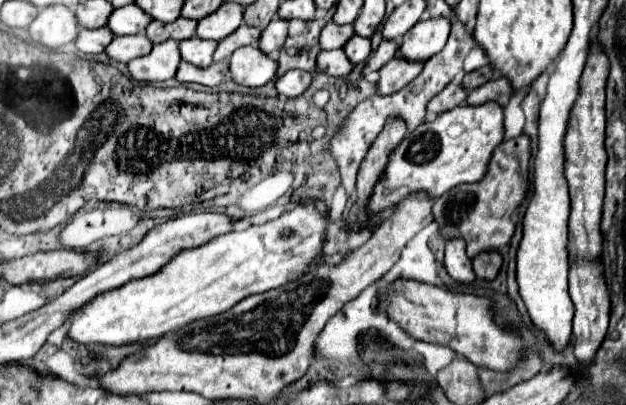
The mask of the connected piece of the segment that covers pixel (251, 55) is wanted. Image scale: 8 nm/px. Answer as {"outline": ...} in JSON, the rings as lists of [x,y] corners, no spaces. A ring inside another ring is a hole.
{"outline":[[[244,46],[230,58],[230,76],[242,86],[264,86],[276,78],[276,62],[258,46]]]}

